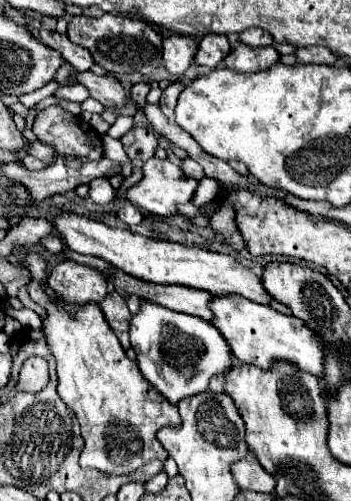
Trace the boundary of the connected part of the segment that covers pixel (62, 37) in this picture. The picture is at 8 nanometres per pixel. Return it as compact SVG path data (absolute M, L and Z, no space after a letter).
M42 29L40 37L42 37L42 41L48 47L56 49L64 57L64 61L68 61L76 71L88 71L94 65L94 59L90 55L90 51L86 51L80 45L74 45L66 37L66 34L60 34L58 31L50 31L50 29Z

